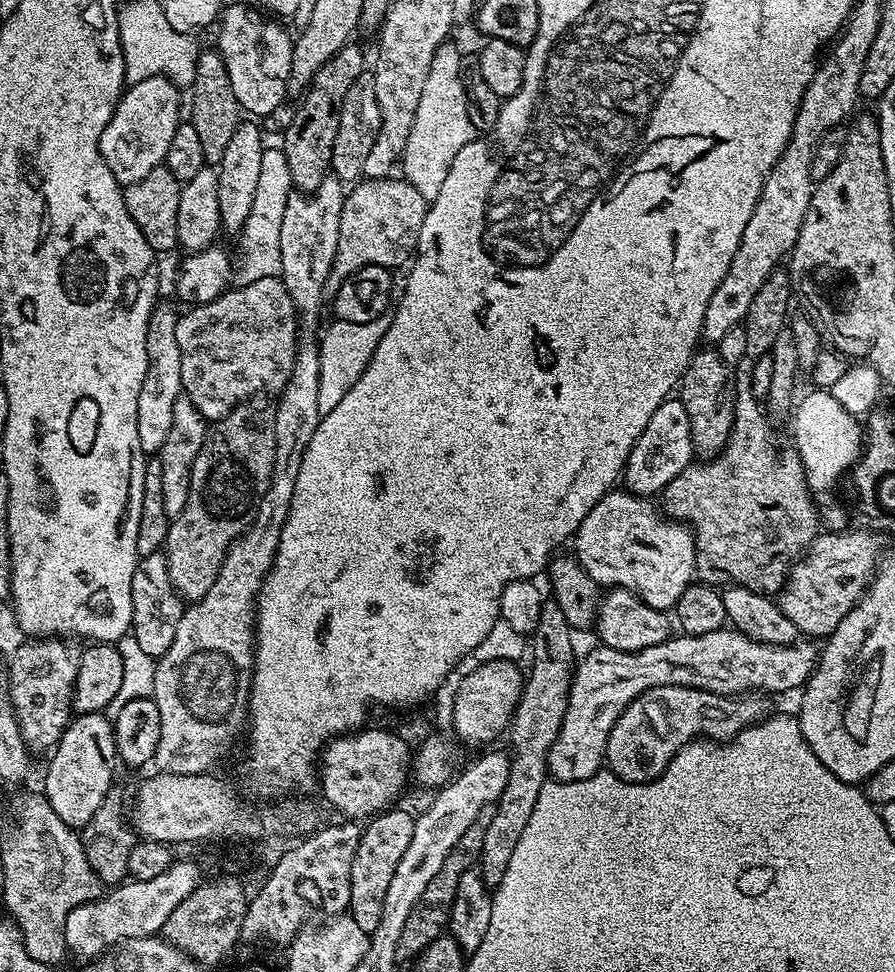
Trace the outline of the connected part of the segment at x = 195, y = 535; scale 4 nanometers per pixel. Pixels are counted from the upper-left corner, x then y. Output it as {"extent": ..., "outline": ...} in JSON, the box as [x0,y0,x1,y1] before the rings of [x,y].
{"extent":[166,398,276,602],"outline":[[[268,398],[245,400],[228,416],[215,421],[209,427],[206,438],[202,442],[202,450],[198,450],[198,458],[194,458],[194,466],[190,474],[190,490],[186,498],[186,506],[182,514],[178,514],[168,525],[168,542],[166,555],[170,566],[170,582],[174,582],[176,593],[188,602],[200,600],[214,586],[214,578],[218,578],[218,570],[230,550],[230,546],[243,532],[251,526],[260,505],[260,499],[268,493],[274,470],[274,422],[276,421],[276,404]]]}

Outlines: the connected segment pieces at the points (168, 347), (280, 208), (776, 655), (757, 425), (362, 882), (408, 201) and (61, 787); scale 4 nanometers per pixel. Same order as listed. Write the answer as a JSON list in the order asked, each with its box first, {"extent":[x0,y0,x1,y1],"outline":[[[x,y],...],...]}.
[{"extent":[138,302,182,454],"outline":[[[164,302],[157,303],[146,326],[146,378],[142,378],[142,390],[138,390],[138,442],[146,454],[159,453],[166,434],[170,434],[170,421],[174,414],[174,402],[182,394],[182,353],[178,351],[178,312]]]},{"extent":[234,146,293,285],"outline":[[[276,146],[276,149],[274,149],[273,152],[271,149],[270,152],[270,166],[265,166],[262,170],[262,175],[258,178],[258,187],[254,190],[254,206],[250,206],[250,218],[246,218],[244,227],[238,236],[238,239],[240,239],[240,260],[238,256],[238,263],[234,268],[234,280],[237,285],[258,282],[258,278],[270,278],[271,276],[280,275],[280,271],[282,271],[282,216],[286,214],[286,202],[293,191],[292,179],[290,178],[290,162],[286,162],[286,154],[284,153],[283,147]]]},{"extent":[548,626,818,782],"outline":[[[725,626],[710,634],[686,636],[676,634],[658,646],[648,646],[641,652],[623,652],[613,648],[596,646],[593,652],[579,657],[572,674],[572,685],[569,690],[565,720],[562,722],[557,740],[548,752],[548,771],[551,779],[574,782],[590,778],[605,767],[608,754],[610,730],[614,722],[628,706],[637,700],[646,690],[658,686],[686,686],[701,688],[719,696],[741,697],[745,694],[773,694],[772,692],[792,692],[803,689],[816,670],[818,648],[807,639],[797,639],[794,644],[763,644],[737,628]]]},{"extent":[662,270,822,593],"outline":[[[777,270],[770,274],[762,290],[754,294],[754,302],[750,302],[750,310],[742,325],[746,330],[746,354],[734,366],[734,426],[730,430],[730,438],[724,451],[700,462],[704,464],[688,464],[686,470],[682,470],[682,474],[678,474],[674,482],[667,484],[662,493],[663,511],[671,519],[683,522],[692,529],[692,536],[696,540],[696,576],[705,584],[741,584],[755,592],[779,593],[788,580],[792,565],[815,544],[822,528],[822,516],[818,508],[816,512],[816,504],[812,501],[815,500],[814,494],[808,489],[808,479],[795,443],[789,437],[787,440],[776,433],[775,428],[768,422],[770,416],[765,405],[752,389],[754,366],[758,366],[758,358],[769,355],[774,346],[774,338],[778,338],[778,334],[785,331],[786,321],[789,319],[788,303],[792,300],[791,286],[793,287],[789,273]]]},{"extent":[348,806,416,932],"outline":[[[400,806],[371,817],[363,825],[358,842],[358,850],[354,854],[354,866],[350,866],[350,902],[348,907],[354,922],[358,922],[363,932],[378,930],[378,922],[382,922],[382,908],[386,902],[386,889],[390,886],[390,878],[394,878],[394,870],[406,854],[406,846],[414,834],[416,816],[403,812]]]},{"extent":[331,178,430,282],"outline":[[[403,178],[365,179],[353,188],[356,189],[345,195],[340,215],[338,250],[331,275],[336,282],[356,275],[367,264],[389,270],[396,270],[399,264],[407,265],[415,253],[418,234],[430,207],[430,201],[422,198],[411,182]]]},{"extent":[42,712,118,830],"outline":[[[81,712],[68,721],[68,728],[62,738],[51,749],[52,761],[48,764],[48,773],[44,776],[42,794],[54,806],[54,812],[66,826],[82,830],[90,818],[94,818],[98,806],[106,798],[117,779],[118,757],[112,720],[104,712]]]}]

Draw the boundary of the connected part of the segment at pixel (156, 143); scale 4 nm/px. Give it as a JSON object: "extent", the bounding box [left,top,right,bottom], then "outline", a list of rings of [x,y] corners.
{"extent":[100,76,182,186],"outline":[[[151,76],[125,87],[112,109],[112,117],[100,135],[100,153],[110,166],[110,174],[122,186],[146,178],[150,170],[161,167],[174,139],[174,130],[182,122],[180,116],[181,89],[167,76]]]}

